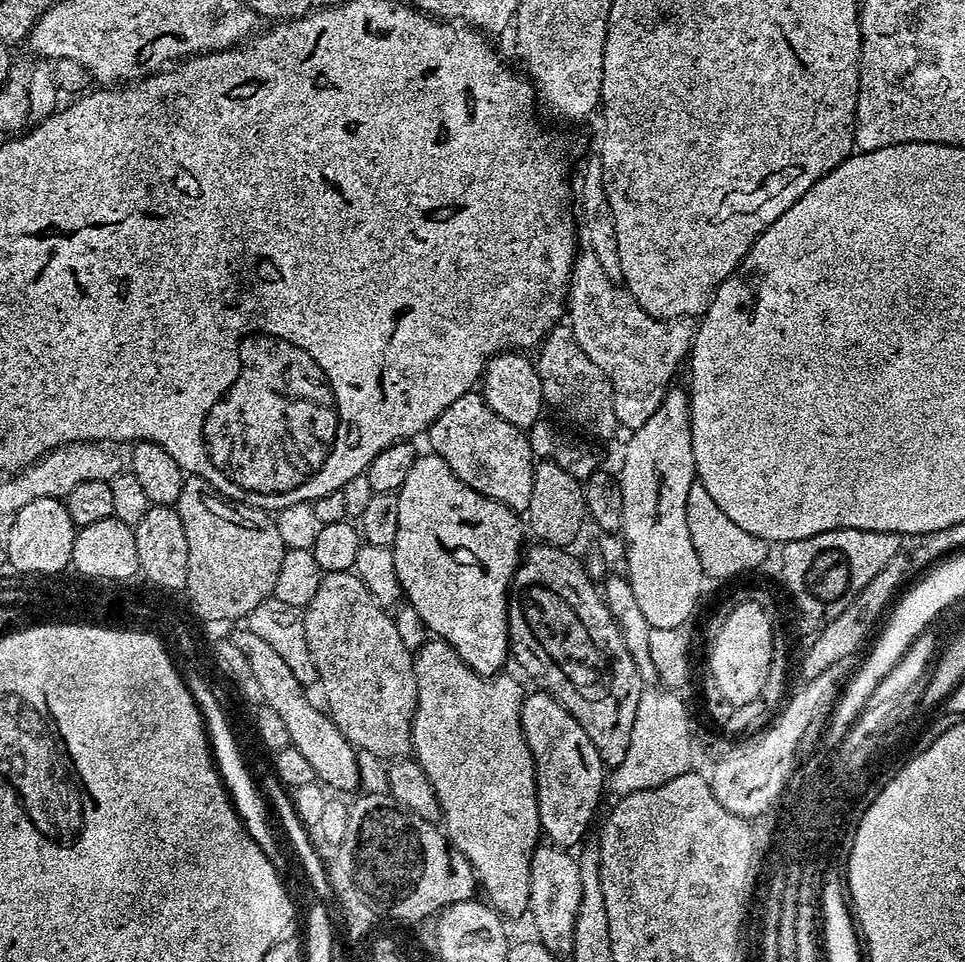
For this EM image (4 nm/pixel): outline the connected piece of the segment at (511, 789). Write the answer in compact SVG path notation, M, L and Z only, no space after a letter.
M432 638L429 641L429 644L422 645L420 653L417 651L414 656L417 676L417 706L412 719L412 752L418 763L426 770L426 774L438 794L442 824L446 829L446 835L452 847L458 849L471 862L472 869L476 872L479 887L482 892L485 892L483 895L486 897L487 903L505 917L522 914L524 916L528 912L528 900L530 898L532 856L542 840L540 815L536 801L536 764L532 760L524 731L520 725L520 708L524 704L525 689L520 689L519 682L511 680L510 677L504 676L505 674L497 674L491 678L480 676L470 666L466 666L466 662L462 662L460 655L445 640Z

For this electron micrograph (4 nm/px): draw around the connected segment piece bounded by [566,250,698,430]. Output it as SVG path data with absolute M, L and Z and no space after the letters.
M589 250L583 251L577 257L576 265L572 268L572 282L566 312L570 317L572 333L578 346L586 350L590 362L594 362L594 366L598 366L598 370L602 370L602 374L606 374L610 382L617 425L621 429L628 428L627 430L646 426L654 410L662 406L669 388L673 387L675 380L672 379L675 378L680 363L683 360L685 363L689 359L692 343L696 337L697 321L692 318L659 320L646 314L646 310L642 310L642 306L638 306L636 299L628 293L627 287L611 281L606 276L598 258Z

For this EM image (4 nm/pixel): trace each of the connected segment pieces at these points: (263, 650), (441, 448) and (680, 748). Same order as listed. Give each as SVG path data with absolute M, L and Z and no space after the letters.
M247 626L241 627L241 632L231 633L230 638L234 646L238 646L242 654L246 654L246 662L250 662L250 671L254 673L258 686L262 686L263 703L268 704L282 718L283 725L289 730L291 747L296 748L302 754L302 758L306 758L306 762L310 762L316 780L336 794L352 792L355 788L357 791L361 787L357 749L344 737L342 730L338 730L327 711L321 705L319 708L304 693L307 692L305 685L300 684L298 678L294 678L285 660Z
M479 391L467 392L458 398L458 402L450 402L450 406L446 406L446 410L442 410L438 419L428 427L426 439L432 447L429 449L442 457L446 466L450 466L450 470L454 470L456 477L466 482L466 486L478 490L478 494L486 498L494 498L494 502L502 502L517 514L527 513L530 493L534 491L534 470L538 463L537 457L532 455L527 431L506 422L506 418L498 418Z
M645 690L638 702L638 714L634 714L634 730L630 733L630 750L626 750L626 758L616 767L610 776L610 788L616 791L617 797L628 796L638 790L657 788L693 767L691 760L691 738L693 722L688 721L688 708L679 691L676 690Z

